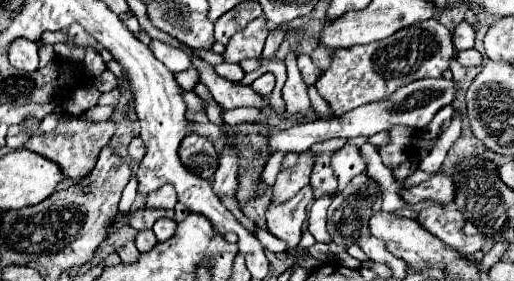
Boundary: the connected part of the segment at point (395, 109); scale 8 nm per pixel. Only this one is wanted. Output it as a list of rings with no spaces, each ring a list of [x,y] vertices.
[[[439,76],[439,78],[423,78],[423,80],[415,80],[411,84],[405,84],[405,86],[397,88],[385,100],[363,104],[361,108],[345,112],[341,118],[339,116],[329,116],[329,118],[321,118],[321,120],[309,122],[303,128],[293,126],[289,130],[275,132],[275,134],[271,134],[267,138],[267,144],[273,150],[281,150],[281,152],[303,152],[303,150],[311,148],[311,144],[317,144],[317,142],[323,142],[323,140],[329,140],[329,138],[373,136],[377,132],[391,130],[393,126],[411,126],[411,128],[421,130],[433,120],[433,116],[443,106],[449,106],[455,100],[457,100],[457,84],[455,84],[455,80],[445,80],[443,76]]]

